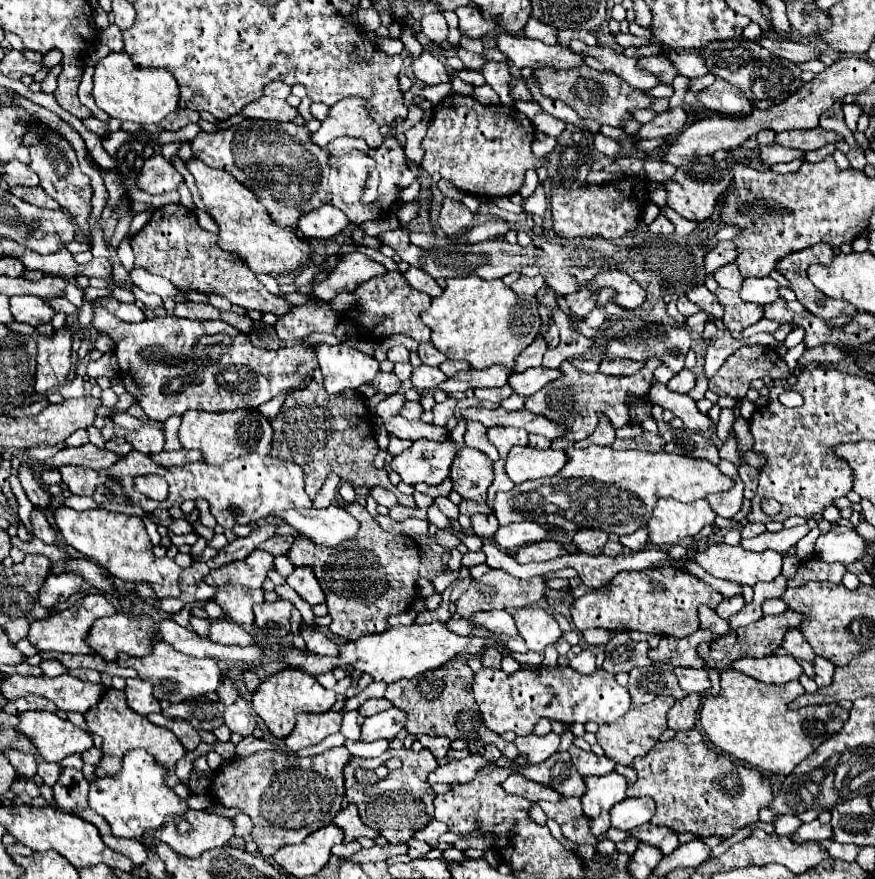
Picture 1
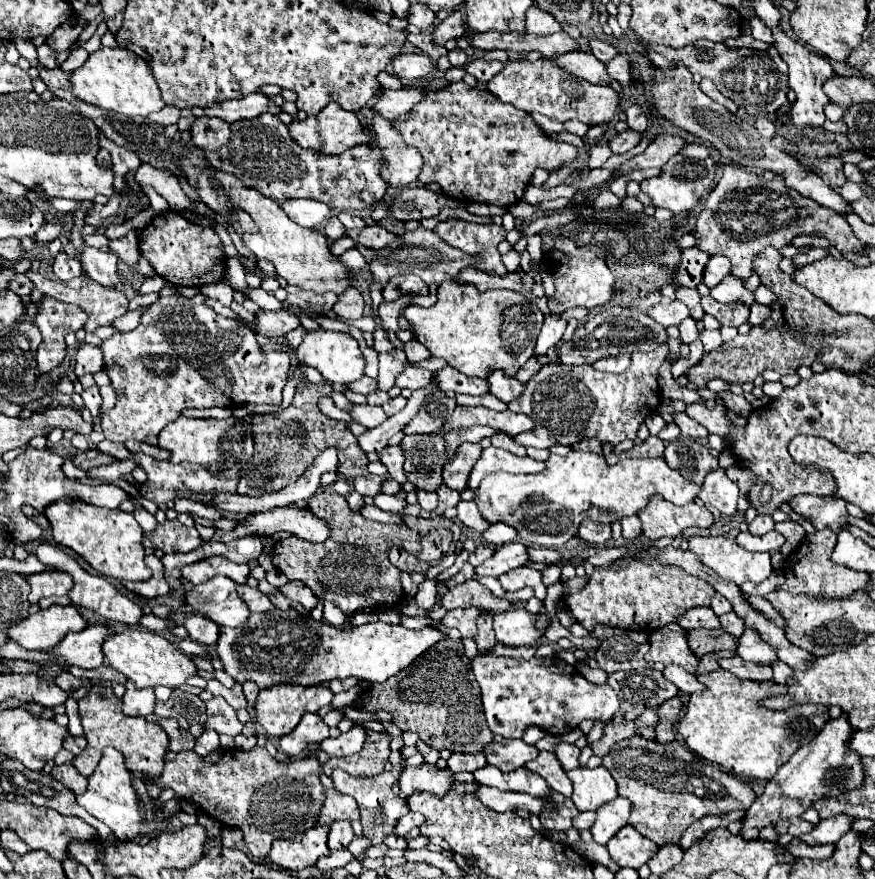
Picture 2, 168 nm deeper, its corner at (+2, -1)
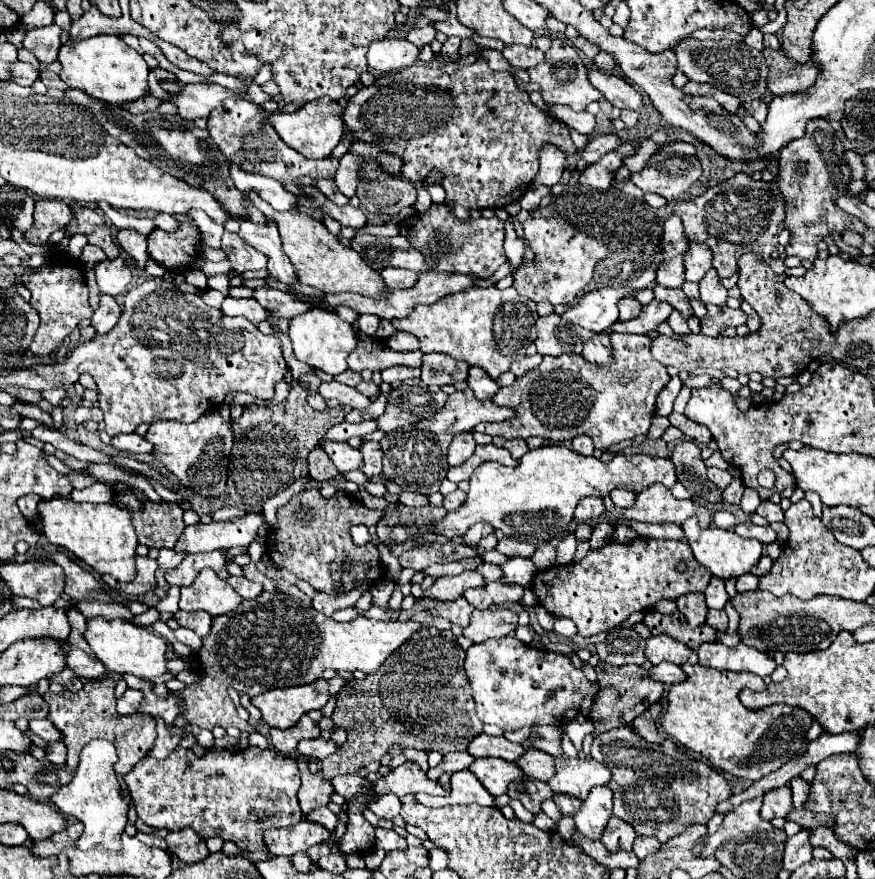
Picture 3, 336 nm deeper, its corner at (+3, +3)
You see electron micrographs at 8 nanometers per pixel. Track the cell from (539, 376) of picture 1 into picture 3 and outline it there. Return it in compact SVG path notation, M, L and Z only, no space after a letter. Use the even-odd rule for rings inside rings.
M469 368L469 376L467 376L467 386L473 390L473 394L477 398L485 398L491 400L491 394L495 394L499 390L499 386L495 384L495 380L491 380L485 370L477 370L477 368Z

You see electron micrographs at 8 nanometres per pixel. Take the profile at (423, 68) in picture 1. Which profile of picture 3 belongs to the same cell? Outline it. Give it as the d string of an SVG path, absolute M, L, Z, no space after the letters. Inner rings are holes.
M383 38L373 42L367 52L367 66L373 74L389 74L417 62L419 48L403 38Z

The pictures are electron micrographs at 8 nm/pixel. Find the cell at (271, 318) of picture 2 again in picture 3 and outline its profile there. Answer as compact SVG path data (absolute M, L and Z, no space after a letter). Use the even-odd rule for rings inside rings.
M227 296L221 304L221 312L227 316L245 316L255 326L269 318L269 314L265 314L265 310L261 310L261 304L253 302L253 298L231 298L231 296Z

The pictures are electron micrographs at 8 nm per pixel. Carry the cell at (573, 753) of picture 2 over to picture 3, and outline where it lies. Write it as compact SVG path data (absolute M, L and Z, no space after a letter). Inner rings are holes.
M533 726L529 742L533 748L543 750L551 756L563 754L563 750L559 746L559 742L561 742L561 728L559 726Z

